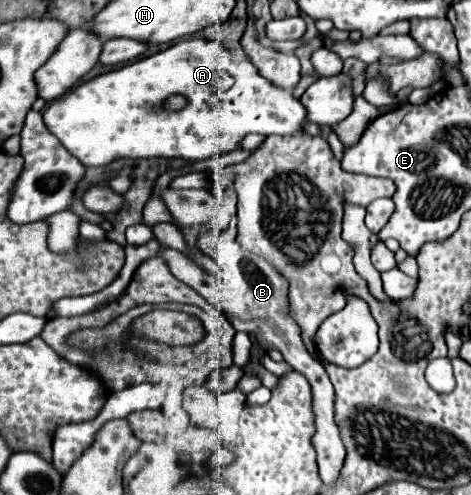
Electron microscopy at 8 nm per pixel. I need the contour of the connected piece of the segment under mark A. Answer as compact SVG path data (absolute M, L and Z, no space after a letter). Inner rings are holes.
M190 39L80 83L44 109L44 123L86 167L104 167L116 159L212 159L240 149L240 141L250 133L294 135L304 127L306 121L304 107L298 103L298 99L294 99L290 91L280 89L264 79L242 51L228 51L210 39ZM176 93L188 99L188 105L182 111L158 109L158 105Z

